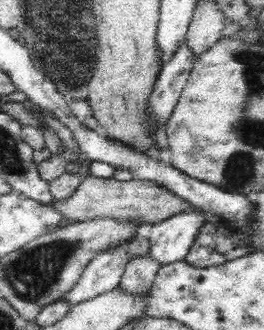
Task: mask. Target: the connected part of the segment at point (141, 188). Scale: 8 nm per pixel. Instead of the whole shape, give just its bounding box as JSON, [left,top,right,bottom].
[47,176,193,224]

